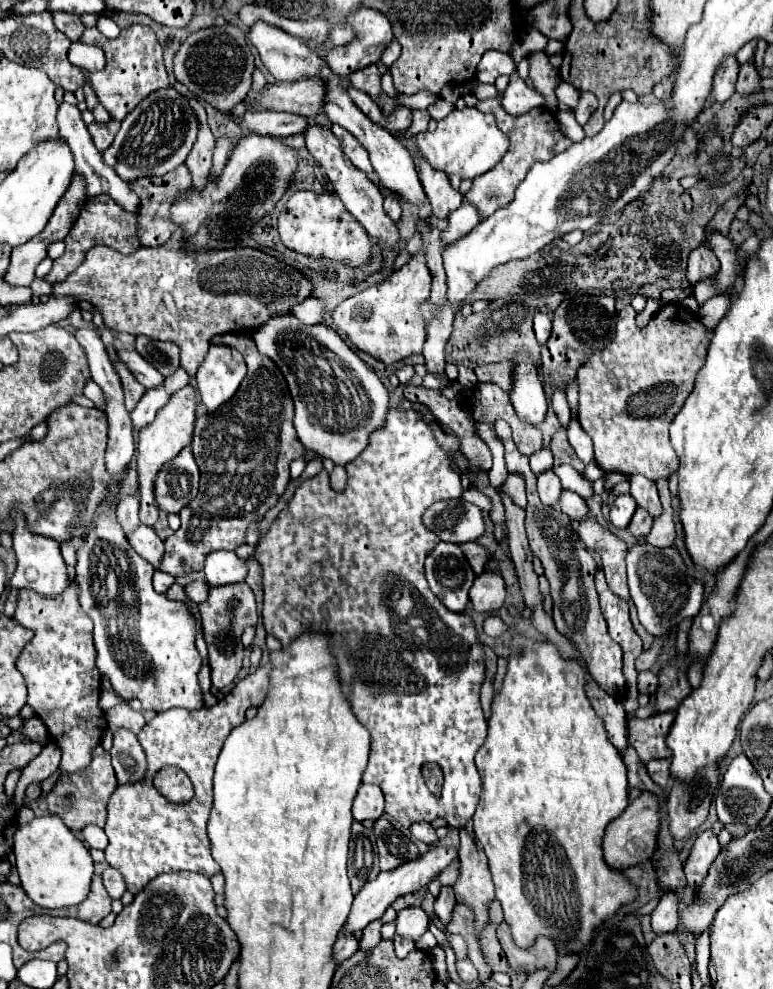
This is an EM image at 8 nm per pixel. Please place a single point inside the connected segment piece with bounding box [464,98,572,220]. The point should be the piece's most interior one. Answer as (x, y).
(537, 138)

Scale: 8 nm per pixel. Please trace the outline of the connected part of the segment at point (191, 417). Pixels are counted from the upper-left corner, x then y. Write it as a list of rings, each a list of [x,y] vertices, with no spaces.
[[[188,384],[178,390],[170,402],[156,414],[154,422],[140,430],[138,440],[138,480],[140,480],[140,522],[152,526],[158,520],[158,506],[154,502],[154,478],[162,464],[172,460],[184,446],[192,442],[192,430],[196,422],[196,390]]]

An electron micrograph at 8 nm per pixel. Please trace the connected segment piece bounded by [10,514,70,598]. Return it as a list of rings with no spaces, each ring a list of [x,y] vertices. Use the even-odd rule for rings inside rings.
[[[16,514],[16,534],[12,538],[14,538],[14,552],[18,558],[18,568],[10,580],[12,588],[32,590],[32,592],[46,596],[46,598],[60,596],[70,582],[68,568],[66,568],[62,554],[60,554],[60,546],[54,540],[48,540],[44,536],[32,536],[24,528],[24,520],[20,518],[20,514]]]

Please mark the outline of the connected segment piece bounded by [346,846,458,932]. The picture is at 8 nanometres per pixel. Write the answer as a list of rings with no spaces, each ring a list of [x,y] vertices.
[[[434,846],[430,848],[426,854],[418,856],[416,860],[410,860],[408,864],[402,864],[394,870],[388,870],[388,872],[380,872],[376,880],[372,882],[366,882],[362,886],[362,890],[354,896],[354,904],[352,904],[352,912],[350,912],[350,918],[346,922],[346,928],[350,932],[356,932],[356,930],[362,930],[366,924],[370,924],[372,920],[376,918],[382,918],[384,910],[388,908],[388,904],[392,904],[398,896],[404,896],[408,892],[418,892],[420,888],[424,888],[430,880],[434,880],[454,858],[458,856],[458,850],[456,848],[446,848],[446,846]]]

